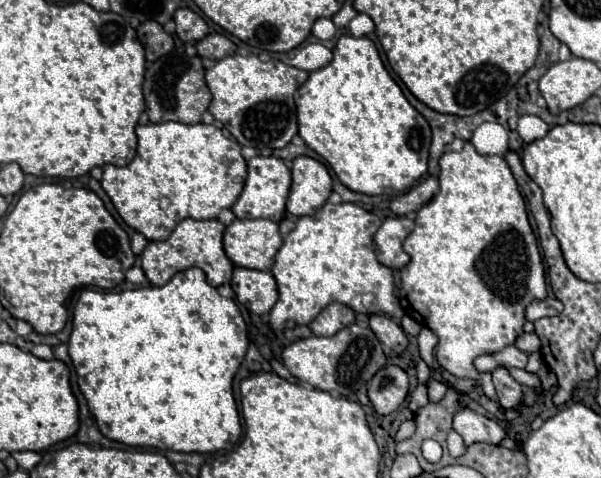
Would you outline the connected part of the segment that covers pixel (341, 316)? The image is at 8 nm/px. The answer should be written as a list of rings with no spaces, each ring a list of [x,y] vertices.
[[[330,303],[320,311],[318,317],[312,319],[310,329],[314,335],[334,335],[336,331],[340,331],[340,327],[348,327],[348,323],[352,323],[354,319],[356,317],[350,307],[344,307],[342,303]]]

